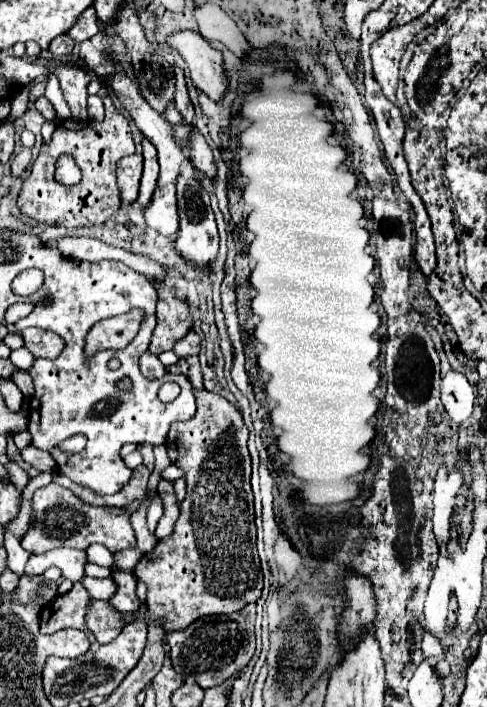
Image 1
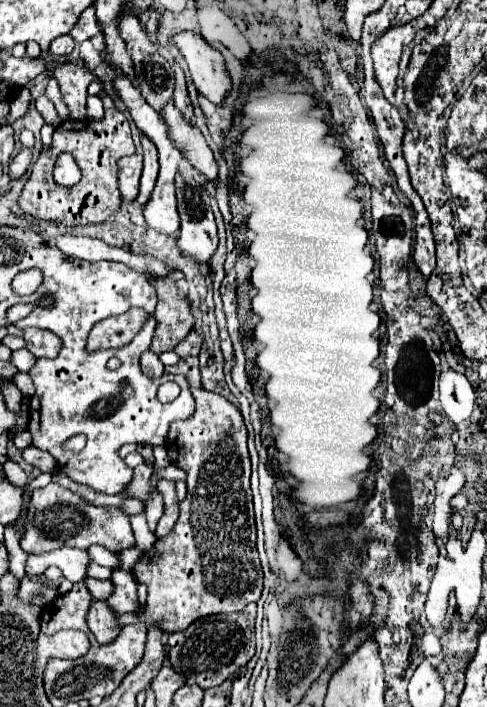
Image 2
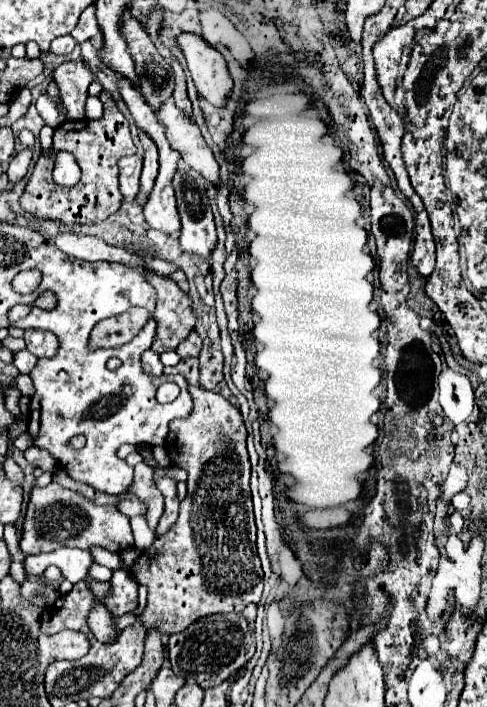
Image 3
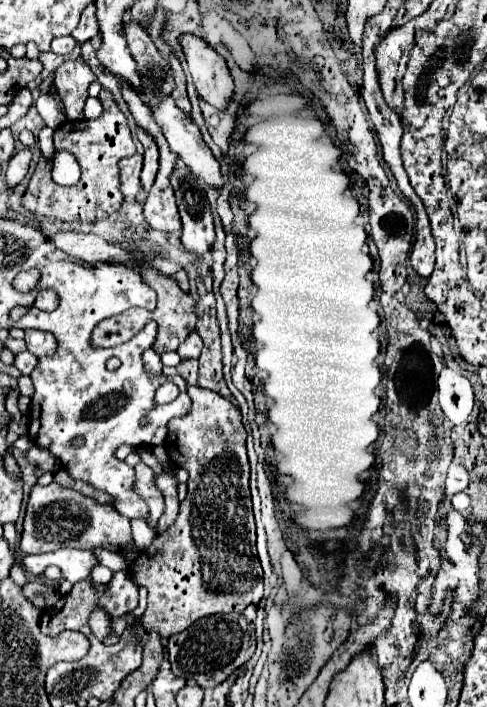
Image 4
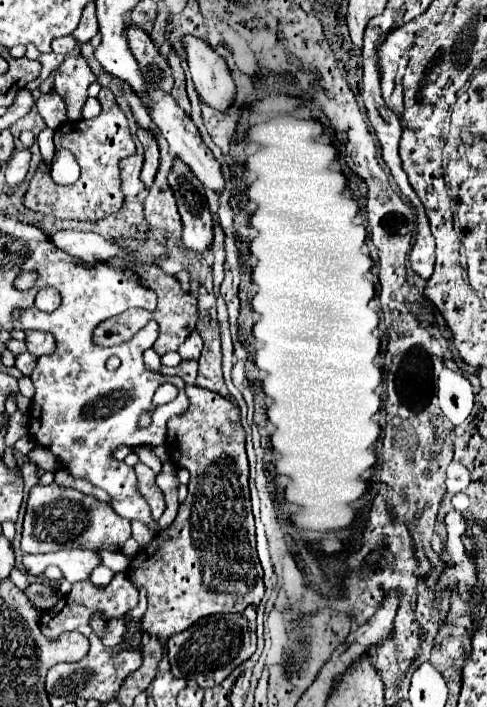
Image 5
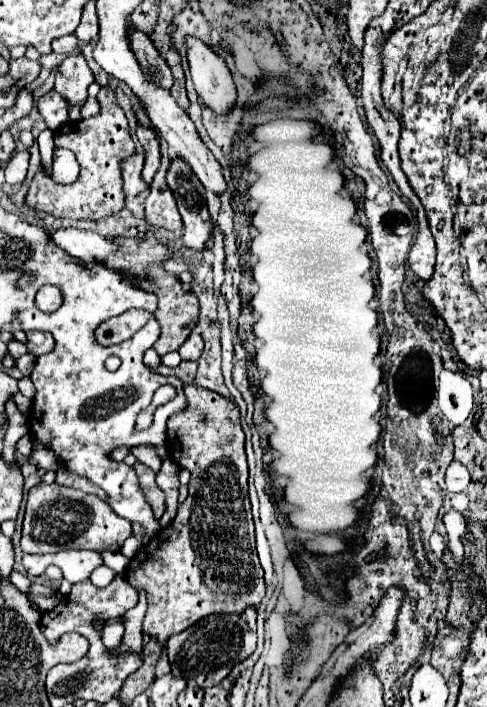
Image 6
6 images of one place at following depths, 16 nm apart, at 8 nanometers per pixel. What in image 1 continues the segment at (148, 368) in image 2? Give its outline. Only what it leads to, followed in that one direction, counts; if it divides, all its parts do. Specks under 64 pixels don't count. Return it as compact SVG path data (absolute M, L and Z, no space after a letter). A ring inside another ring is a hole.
M144 354L142 358L140 358L140 372L146 376L146 378L162 378L164 374L166 374L166 370L164 370L164 366L162 366L162 362L158 360L158 356L152 356L152 354Z

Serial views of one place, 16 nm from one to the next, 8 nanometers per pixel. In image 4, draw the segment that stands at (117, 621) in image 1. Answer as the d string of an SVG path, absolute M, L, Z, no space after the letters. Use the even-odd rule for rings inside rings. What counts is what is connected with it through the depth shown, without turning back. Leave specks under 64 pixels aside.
M96 608L96 612L92 612L88 624L90 624L94 636L96 636L100 642L104 642L104 640L112 634L112 628L110 628L112 616L108 616L108 612L104 612L104 608Z

